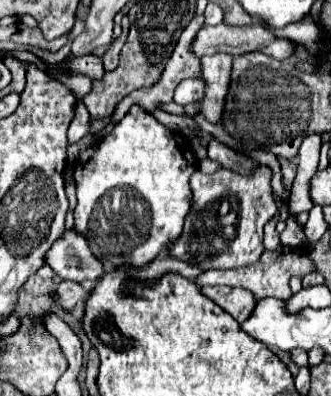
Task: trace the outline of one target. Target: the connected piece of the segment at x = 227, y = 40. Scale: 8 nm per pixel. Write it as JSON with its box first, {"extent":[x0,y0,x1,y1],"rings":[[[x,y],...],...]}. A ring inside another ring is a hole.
{"extent":[192,21,296,59],"rings":[[[252,21],[252,25],[244,25],[244,27],[238,27],[238,25],[228,25],[228,23],[220,23],[216,27],[210,27],[210,25],[204,25],[196,39],[194,39],[194,47],[192,51],[198,55],[198,57],[204,57],[204,55],[212,55],[212,53],[230,53],[230,55],[244,55],[244,53],[252,53],[252,51],[260,51],[264,55],[270,55],[274,59],[288,59],[290,53],[294,53],[294,47],[296,43],[290,41],[290,39],[284,39],[284,37],[276,37],[270,29],[262,27],[260,23]]]}

